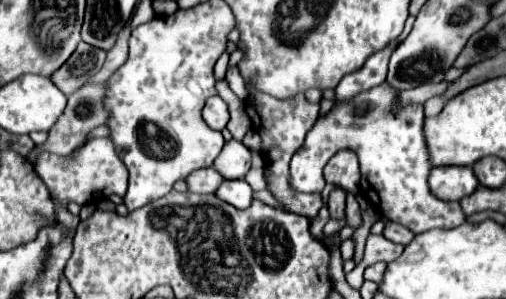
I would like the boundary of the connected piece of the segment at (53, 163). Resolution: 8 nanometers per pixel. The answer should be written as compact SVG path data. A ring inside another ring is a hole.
M110 137L90 139L84 147L76 149L72 155L66 157L42 151L34 159L34 171L46 183L52 195L52 203L56 205L54 217L58 217L60 207L68 207L68 203L72 201L78 205L86 205L86 203L98 203L112 193L124 197L128 187L128 169L116 155L116 147Z

